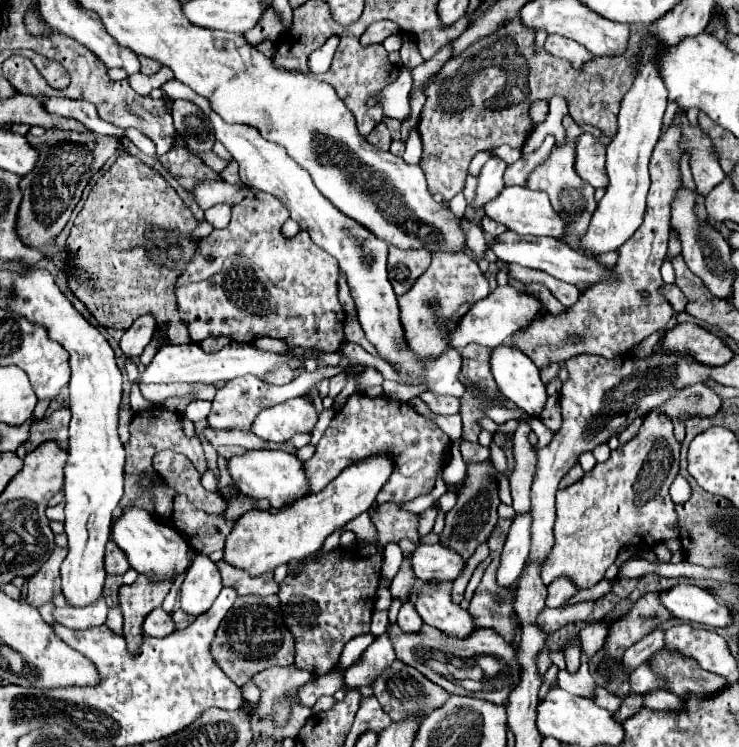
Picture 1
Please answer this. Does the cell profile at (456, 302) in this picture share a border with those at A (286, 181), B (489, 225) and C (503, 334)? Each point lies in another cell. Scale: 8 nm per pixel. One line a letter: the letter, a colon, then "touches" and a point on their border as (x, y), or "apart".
A: touches (407, 344)
B: apart
C: touches (461, 319)

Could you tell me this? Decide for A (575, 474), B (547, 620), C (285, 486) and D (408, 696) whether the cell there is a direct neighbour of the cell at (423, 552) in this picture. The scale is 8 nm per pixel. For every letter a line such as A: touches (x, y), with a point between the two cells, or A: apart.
A: apart
B: apart
C: apart
D: apart

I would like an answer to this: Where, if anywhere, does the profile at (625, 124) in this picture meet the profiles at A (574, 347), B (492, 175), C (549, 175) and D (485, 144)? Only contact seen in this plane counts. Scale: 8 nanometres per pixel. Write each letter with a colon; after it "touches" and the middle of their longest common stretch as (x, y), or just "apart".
A: touches (647, 192)
B: apart
C: touches (587, 227)
D: touches (621, 100)

